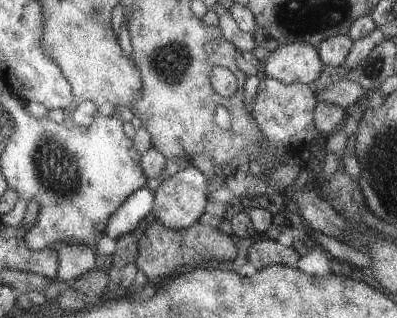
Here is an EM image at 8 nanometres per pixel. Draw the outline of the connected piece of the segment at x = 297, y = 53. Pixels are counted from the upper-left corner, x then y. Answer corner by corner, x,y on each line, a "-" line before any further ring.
291,42
277,46
268,54
260,68
261,77
268,77
286,83
309,85
322,77
323,64
317,49
304,42

